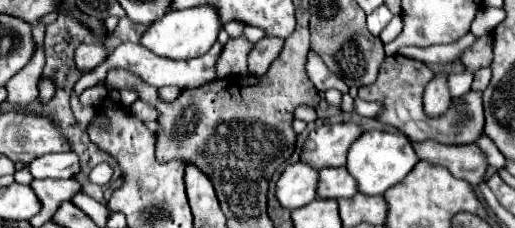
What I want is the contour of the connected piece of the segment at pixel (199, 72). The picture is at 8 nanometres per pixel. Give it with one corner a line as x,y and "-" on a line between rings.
124,42
120,44
112,54
110,54
105,62
94,69
92,72
83,75
75,84
74,91
77,95
81,95
82,92
98,84
98,82
105,80
107,72
111,68
124,68
132,74
136,74
138,78
142,78
146,84
150,86
178,86
180,90
184,88
198,88
202,86
204,82
212,82
216,76
214,76
214,60
218,58
218,52
222,50
222,44
216,42
208,54
200,56
200,58
192,58
192,60
162,60
158,56
154,56
152,52
146,52
146,48
142,48
140,44
132,44
132,42

